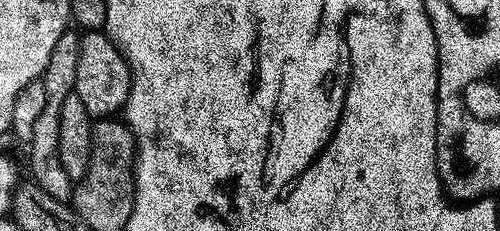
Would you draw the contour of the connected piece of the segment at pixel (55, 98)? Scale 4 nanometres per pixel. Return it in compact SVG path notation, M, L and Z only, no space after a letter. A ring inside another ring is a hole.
M66 28L63 36L59 36L59 40L55 43L55 48L51 51L51 60L47 60L45 73L39 79L46 92L46 103L27 144L29 170L33 173L32 181L39 188L43 188L47 196L55 196L55 200L63 203L68 203L72 199L75 184L67 176L63 160L59 160L59 108L63 108L63 100L67 100L67 96L74 93L75 71L79 68L80 43L81 34L73 28Z

